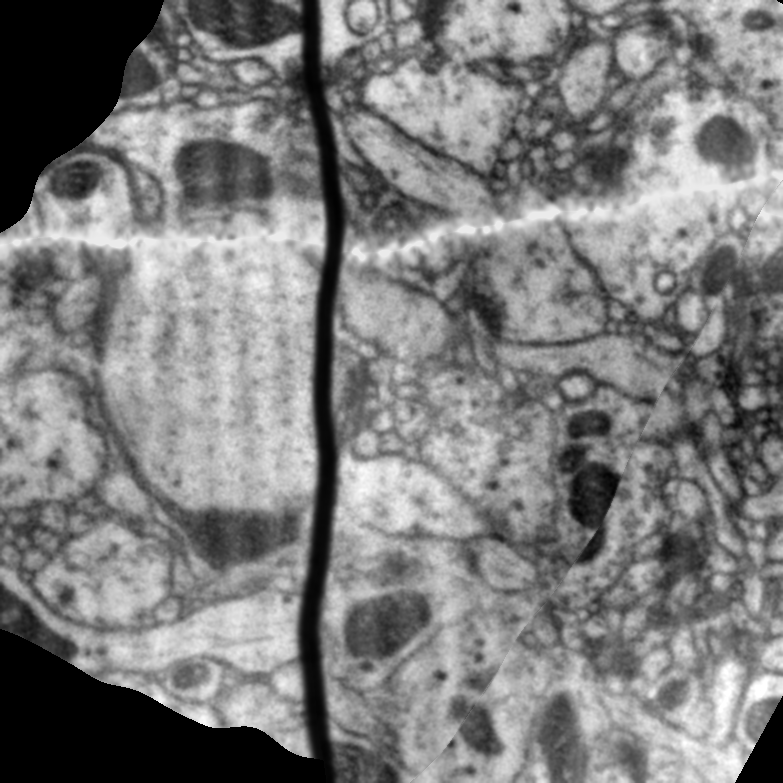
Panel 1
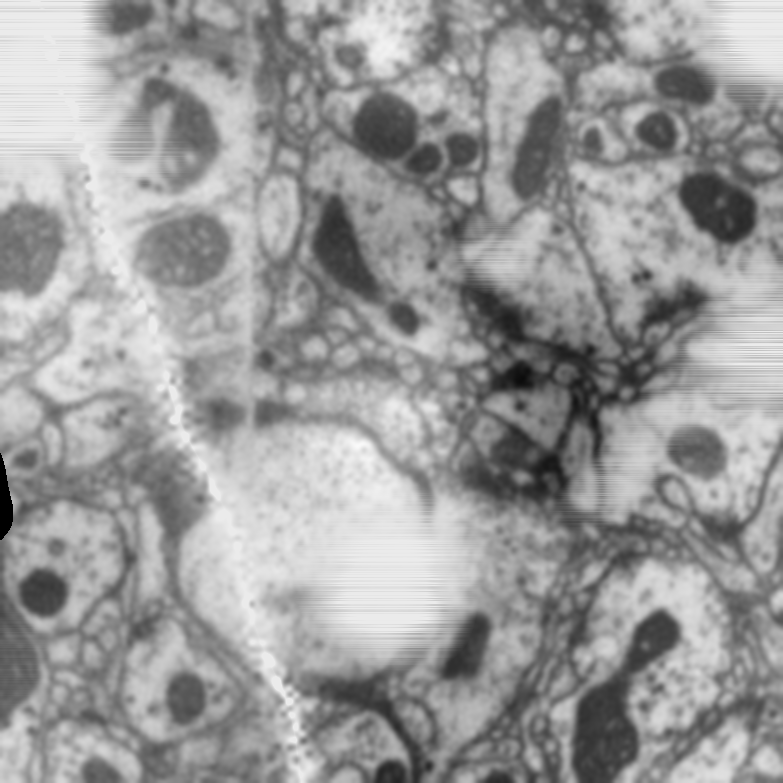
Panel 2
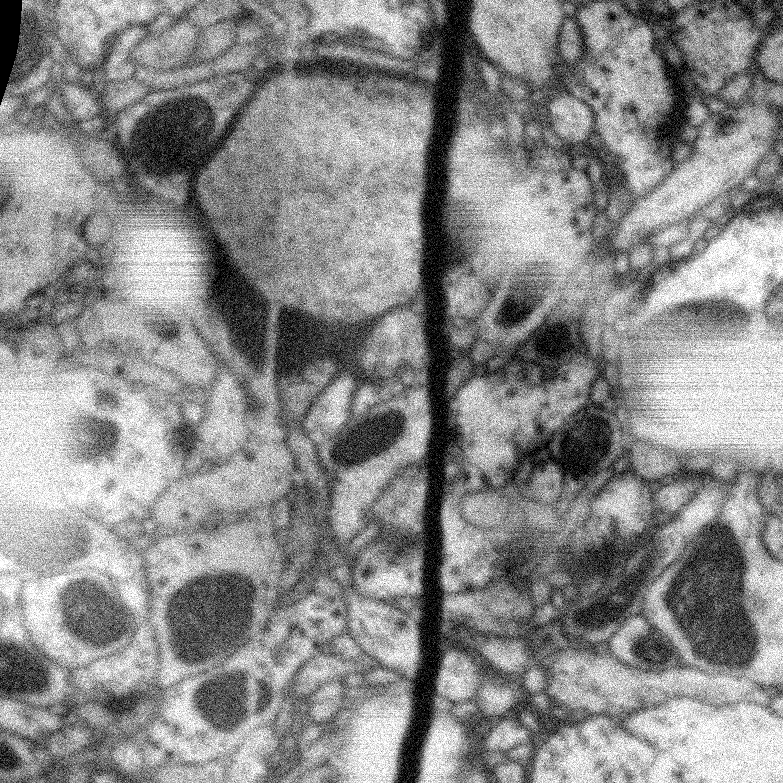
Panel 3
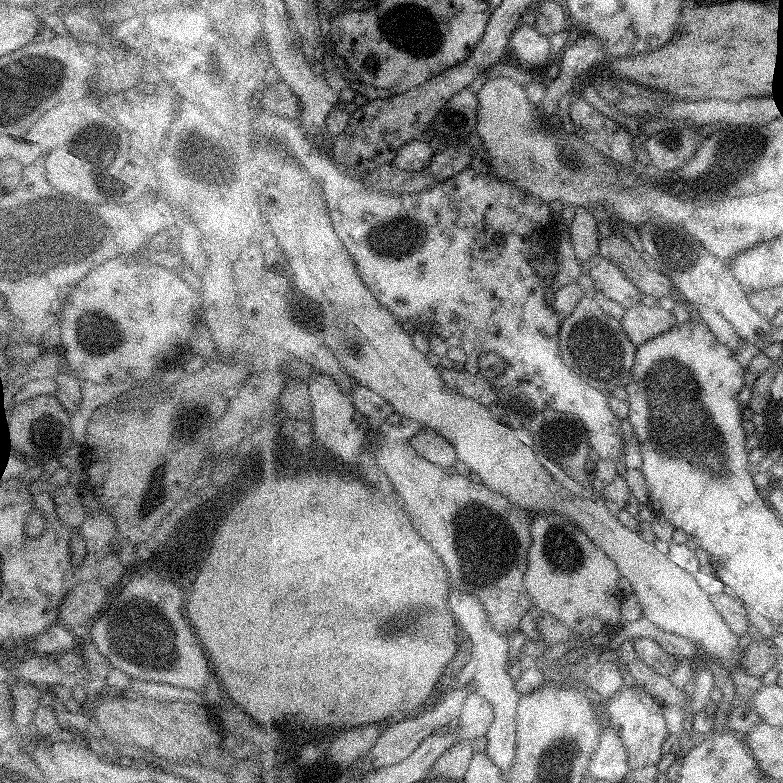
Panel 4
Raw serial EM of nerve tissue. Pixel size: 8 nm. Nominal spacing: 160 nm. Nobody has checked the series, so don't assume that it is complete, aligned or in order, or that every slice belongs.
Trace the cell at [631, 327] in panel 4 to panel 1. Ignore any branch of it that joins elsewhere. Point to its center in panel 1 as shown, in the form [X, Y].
[581, 84]

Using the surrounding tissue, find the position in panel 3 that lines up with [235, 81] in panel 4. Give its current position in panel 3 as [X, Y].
[244, 686]

